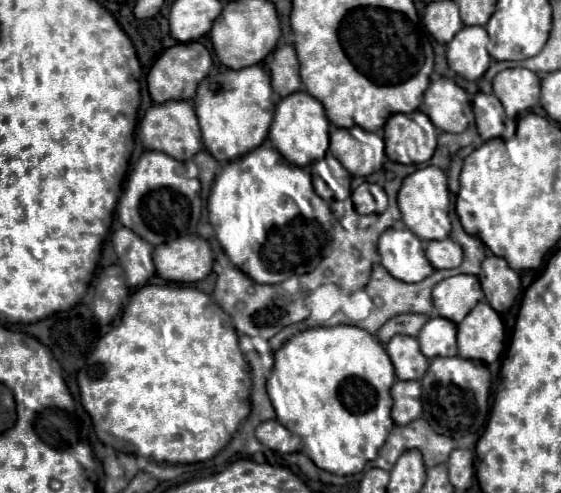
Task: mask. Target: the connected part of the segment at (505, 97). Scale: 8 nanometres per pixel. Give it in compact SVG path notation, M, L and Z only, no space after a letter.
M515 67L515 69L505 69L501 71L495 79L493 79L493 93L495 97L503 103L505 115L515 119L519 115L523 115L525 111L529 111L533 105L539 103L539 77L523 67Z

